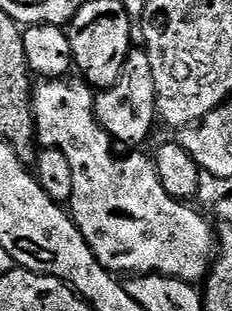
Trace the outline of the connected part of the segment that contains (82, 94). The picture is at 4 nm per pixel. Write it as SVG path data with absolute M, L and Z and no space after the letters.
M48 79L37 84L32 91L32 114L36 117L37 142L44 149L62 151L62 155L70 159L70 171L74 171L70 209L73 214L80 213L80 234L92 249L92 256L115 275L159 273L162 277L177 277L189 283L203 282L214 260L214 237L212 241L209 222L195 208L192 210L191 204L175 201L170 196L158 179L155 164L149 158L147 161L140 151L133 152L136 153L133 157L116 158L112 154L114 142L96 118L92 86L83 79L72 80Z

